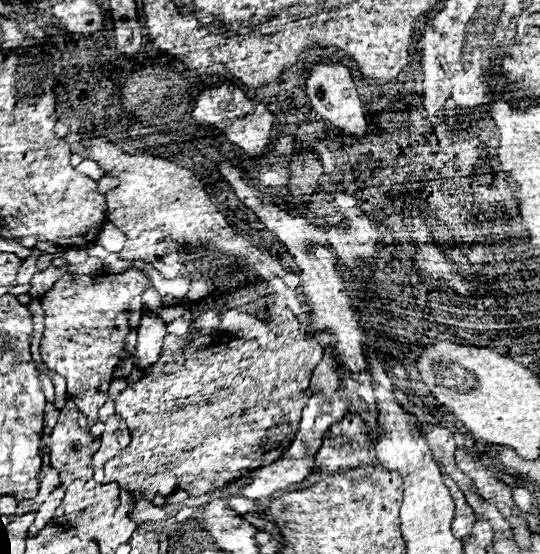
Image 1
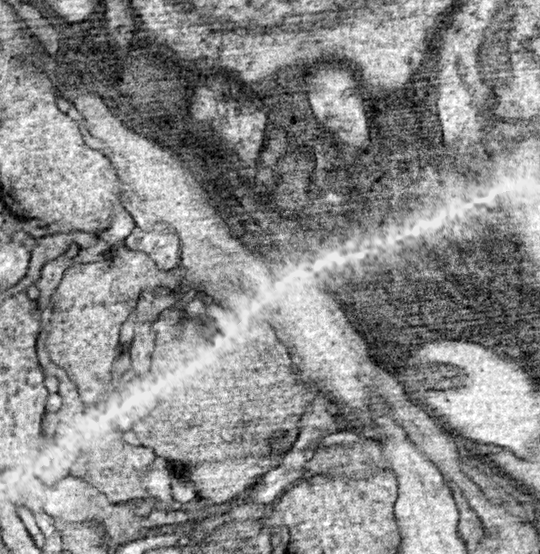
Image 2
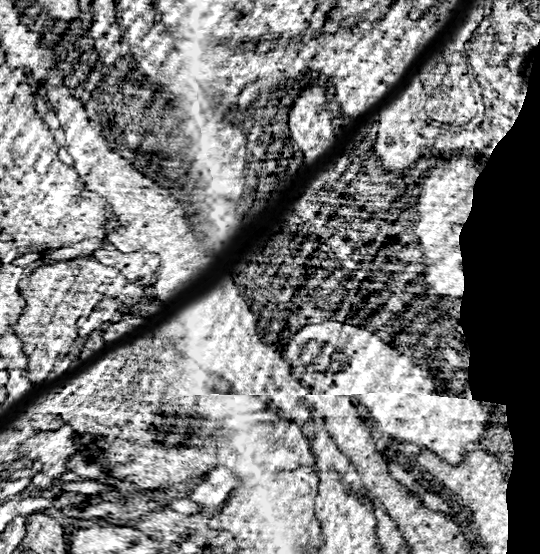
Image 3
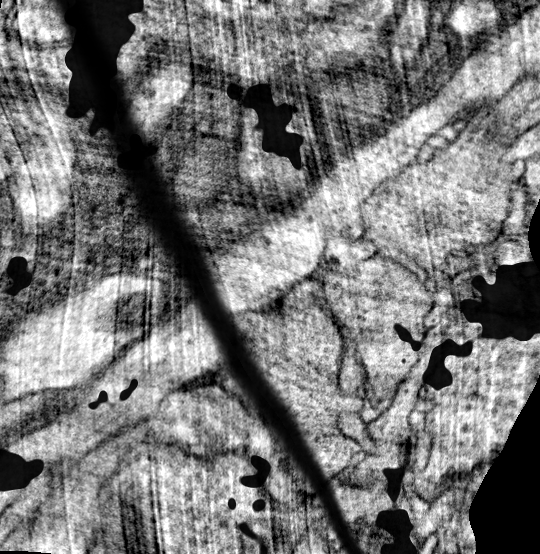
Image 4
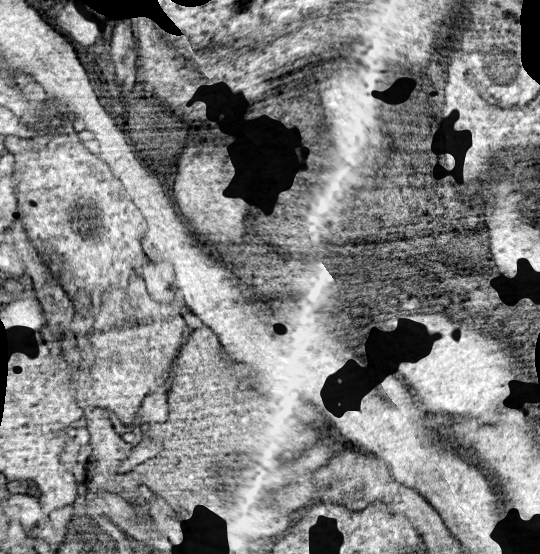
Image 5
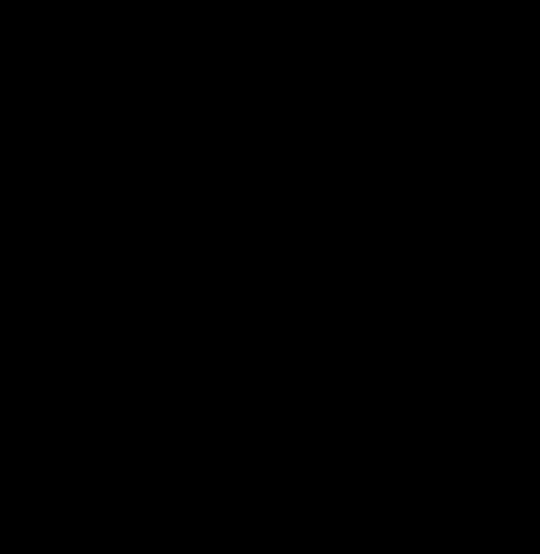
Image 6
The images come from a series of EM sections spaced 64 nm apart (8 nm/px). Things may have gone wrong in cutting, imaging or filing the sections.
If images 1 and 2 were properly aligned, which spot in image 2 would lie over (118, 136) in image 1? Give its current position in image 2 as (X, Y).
(121, 118)

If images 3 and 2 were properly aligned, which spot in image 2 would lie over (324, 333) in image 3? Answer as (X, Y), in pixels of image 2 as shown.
(435, 352)

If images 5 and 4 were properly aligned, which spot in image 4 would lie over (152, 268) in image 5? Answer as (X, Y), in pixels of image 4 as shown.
(353, 248)

